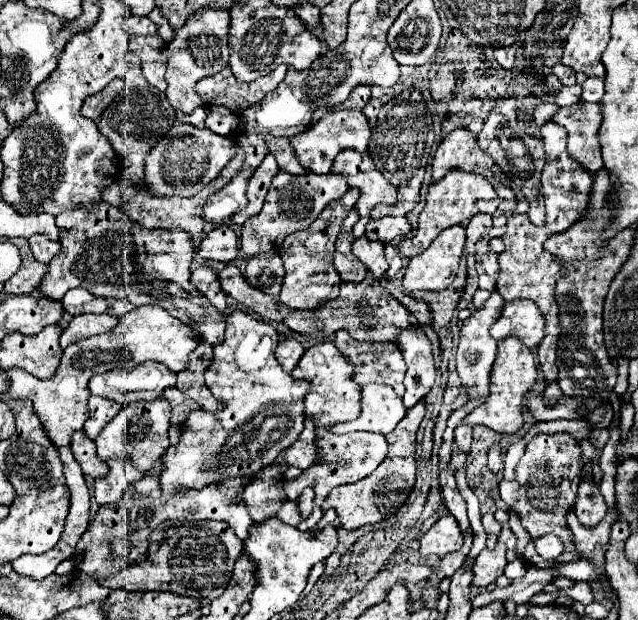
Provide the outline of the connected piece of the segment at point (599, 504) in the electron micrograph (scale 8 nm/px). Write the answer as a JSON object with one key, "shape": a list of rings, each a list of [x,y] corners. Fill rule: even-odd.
{"shape":[[[587,473],[579,485],[579,499],[575,505],[575,515],[585,527],[595,527],[599,521],[603,521],[607,513],[607,505],[603,495],[599,493],[599,487],[591,473]]]}

